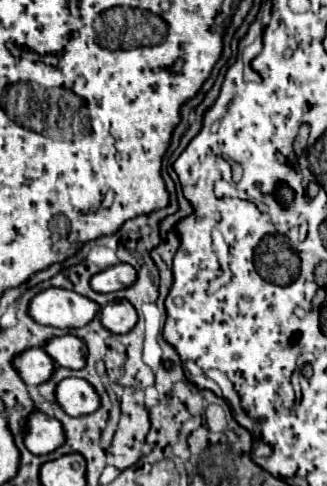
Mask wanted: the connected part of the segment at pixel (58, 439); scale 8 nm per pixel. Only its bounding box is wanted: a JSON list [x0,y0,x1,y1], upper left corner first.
[24,411,64,455]

